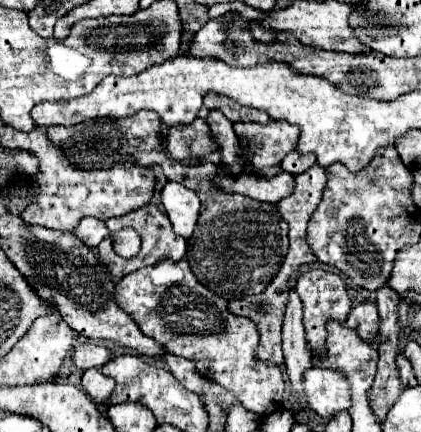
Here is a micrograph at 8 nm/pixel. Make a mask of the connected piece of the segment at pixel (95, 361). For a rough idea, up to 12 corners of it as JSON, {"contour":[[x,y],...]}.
{"contour":[[101,345],[75,347],[73,361],[79,369],[103,367],[111,351]]}

